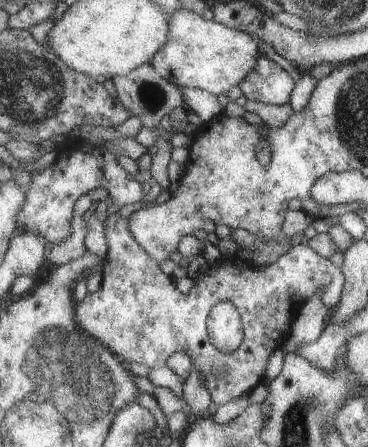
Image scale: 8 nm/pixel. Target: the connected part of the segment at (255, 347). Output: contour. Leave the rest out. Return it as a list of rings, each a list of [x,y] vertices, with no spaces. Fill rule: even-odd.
[[[110,212],[105,225],[105,234],[109,242],[109,254],[100,267],[104,274],[103,286],[97,292],[89,293],[81,303],[76,304],[77,322],[81,328],[87,330],[91,336],[105,342],[110,350],[120,357],[124,362],[143,363],[153,368],[165,366],[171,354],[175,352],[186,352],[191,358],[191,364],[201,370],[201,380],[209,388],[212,399],[217,405],[227,404],[239,396],[250,394],[251,390],[261,383],[269,358],[275,350],[279,350],[290,337],[295,316],[302,306],[301,302],[295,300],[299,296],[305,303],[316,294],[323,300],[323,304],[333,310],[339,306],[345,290],[346,276],[330,258],[321,256],[311,248],[311,245],[296,245],[291,247],[287,254],[283,254],[277,262],[267,264],[263,268],[253,268],[245,260],[236,257],[221,259],[208,266],[195,278],[195,286],[188,293],[182,293],[174,283],[175,278],[170,277],[161,270],[160,262],[135,238],[129,226],[129,217],[121,216],[119,213]],[[219,302],[233,302],[243,312],[243,324],[245,325],[245,336],[241,346],[235,352],[227,354],[221,352],[211,340],[207,318],[209,312]]]

